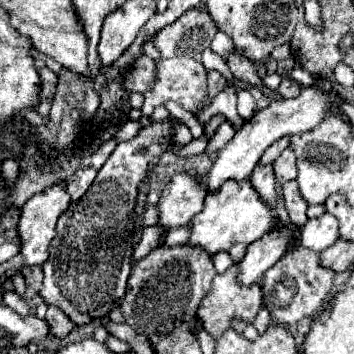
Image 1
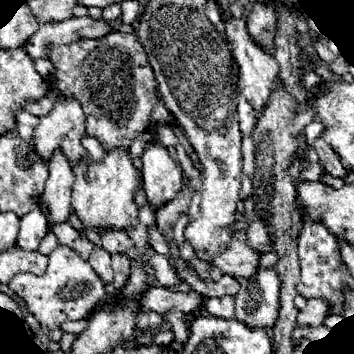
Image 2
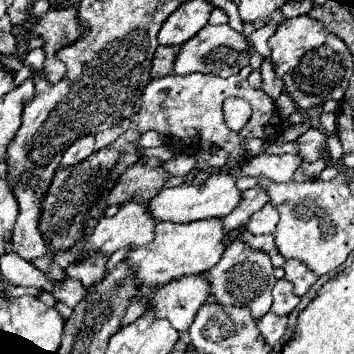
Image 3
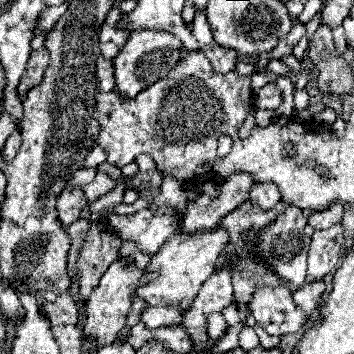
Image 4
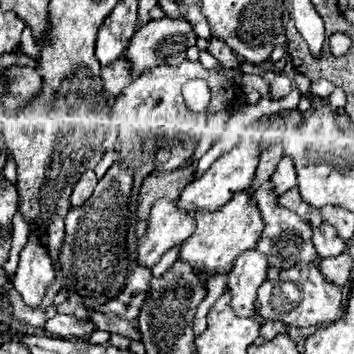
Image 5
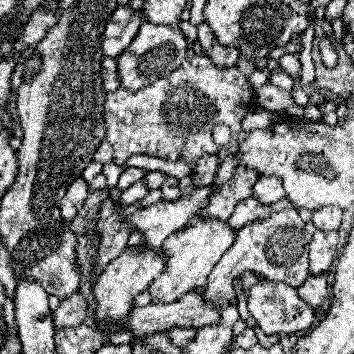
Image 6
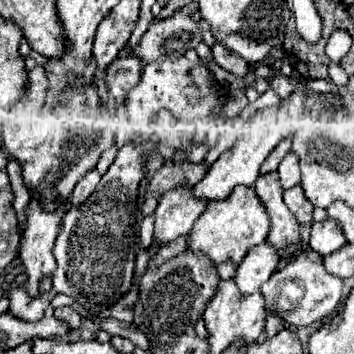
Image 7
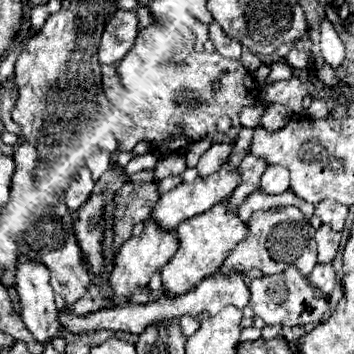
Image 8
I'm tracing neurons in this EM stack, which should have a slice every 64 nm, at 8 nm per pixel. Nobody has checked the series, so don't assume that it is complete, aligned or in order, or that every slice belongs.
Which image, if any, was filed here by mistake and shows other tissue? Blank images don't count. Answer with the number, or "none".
none

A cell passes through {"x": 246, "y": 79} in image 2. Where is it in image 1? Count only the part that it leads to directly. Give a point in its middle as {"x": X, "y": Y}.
{"x": 37, "y": 228}

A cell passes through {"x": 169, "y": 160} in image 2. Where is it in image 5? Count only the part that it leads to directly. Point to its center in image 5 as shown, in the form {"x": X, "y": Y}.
{"x": 167, "y": 229}

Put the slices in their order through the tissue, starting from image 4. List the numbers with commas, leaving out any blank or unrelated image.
4, 6, 8, 3, 5, 7, 1, 2

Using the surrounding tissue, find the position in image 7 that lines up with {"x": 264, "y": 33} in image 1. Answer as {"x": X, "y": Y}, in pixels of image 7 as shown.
{"x": 257, "y": 33}

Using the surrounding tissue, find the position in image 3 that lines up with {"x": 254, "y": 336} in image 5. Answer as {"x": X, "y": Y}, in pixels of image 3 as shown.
{"x": 178, "y": 351}

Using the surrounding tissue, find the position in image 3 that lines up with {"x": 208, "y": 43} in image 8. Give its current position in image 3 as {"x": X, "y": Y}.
{"x": 253, "y": 70}

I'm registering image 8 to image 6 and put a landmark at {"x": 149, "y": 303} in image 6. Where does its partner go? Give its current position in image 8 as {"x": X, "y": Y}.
{"x": 153, "y": 297}

